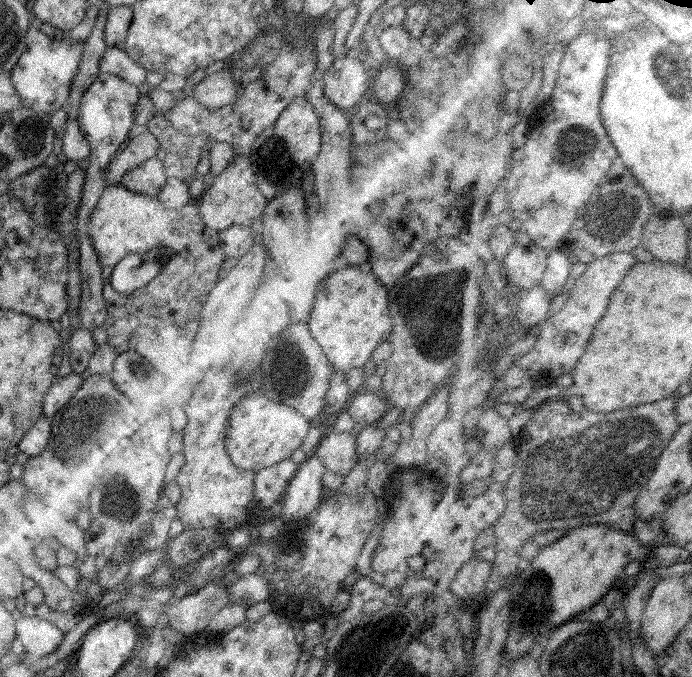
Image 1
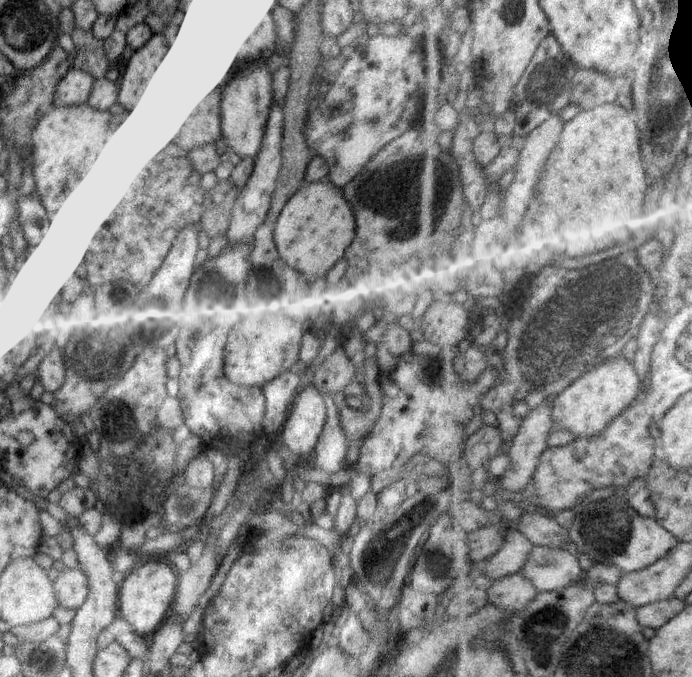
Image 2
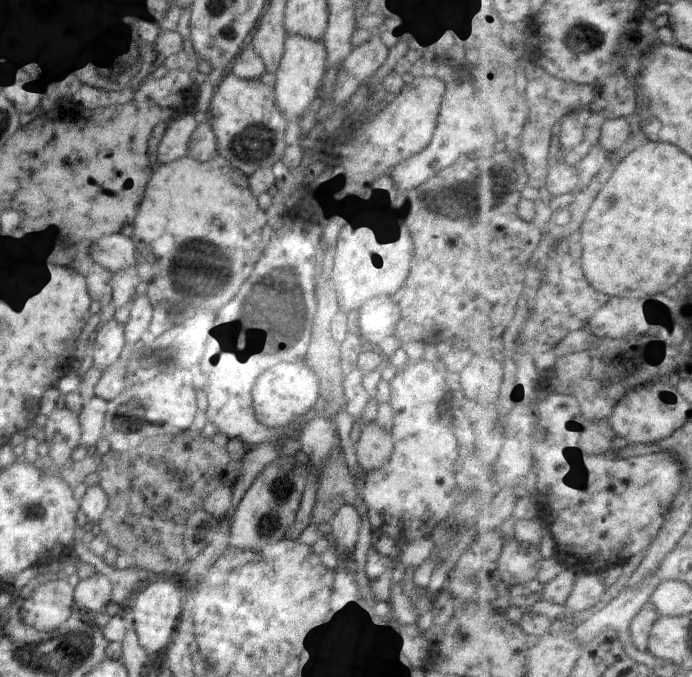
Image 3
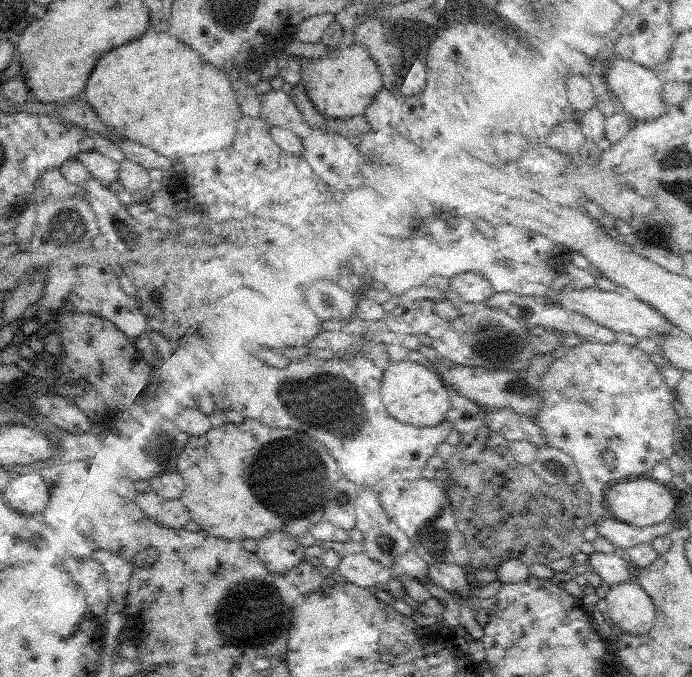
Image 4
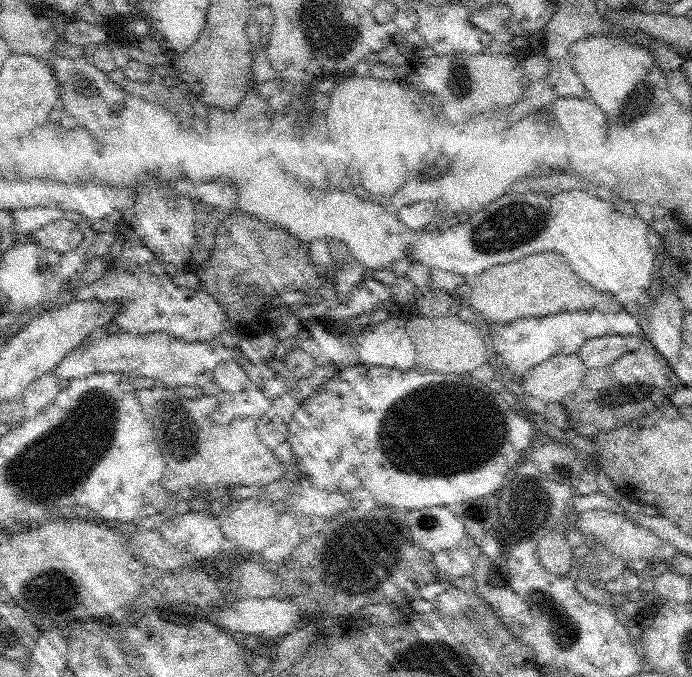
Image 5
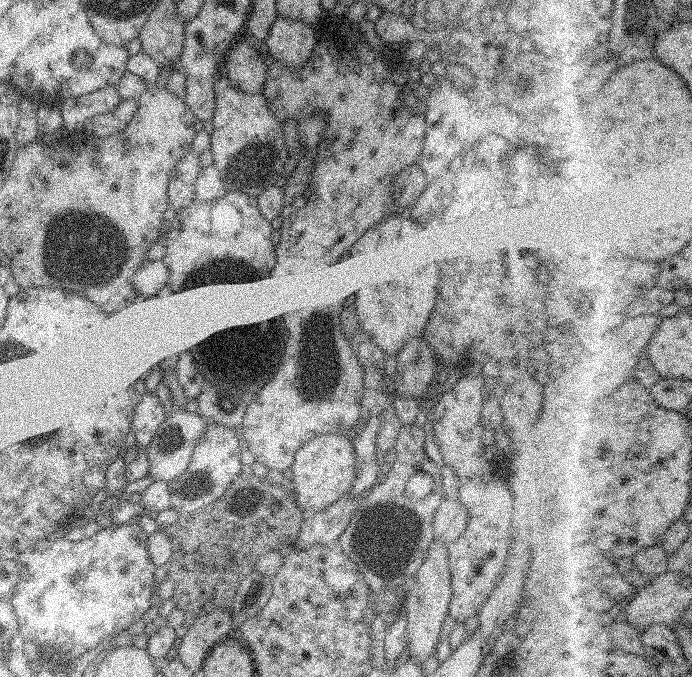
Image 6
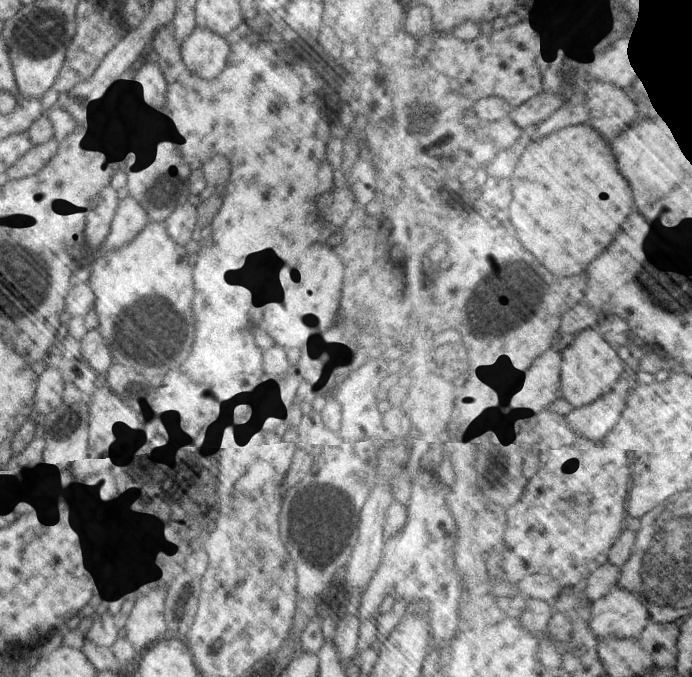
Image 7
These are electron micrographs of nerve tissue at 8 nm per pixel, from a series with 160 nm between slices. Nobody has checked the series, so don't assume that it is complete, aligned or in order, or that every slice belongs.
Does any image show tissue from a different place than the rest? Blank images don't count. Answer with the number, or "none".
5

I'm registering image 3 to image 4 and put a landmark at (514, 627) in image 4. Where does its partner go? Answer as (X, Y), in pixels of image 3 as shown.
(41, 492)

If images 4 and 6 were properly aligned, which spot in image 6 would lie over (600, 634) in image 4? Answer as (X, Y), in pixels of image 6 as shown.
(94, 642)

